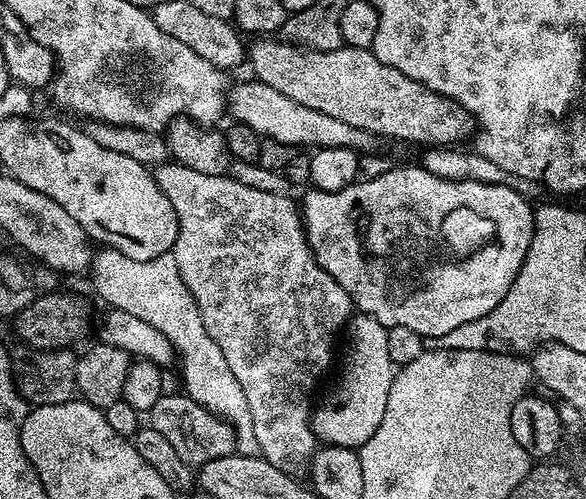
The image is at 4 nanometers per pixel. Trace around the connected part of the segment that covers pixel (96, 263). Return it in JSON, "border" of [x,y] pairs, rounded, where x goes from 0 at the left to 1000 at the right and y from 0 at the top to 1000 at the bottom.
{"border":[[[174,497],[159,511],[160,581],[183,607],[183,615],[210,621],[246,649],[259,649],[297,691],[302,723],[311,725],[311,749],[317,756],[316,788],[362,828],[374,830],[399,856],[399,890],[404,908],[435,916],[440,910],[437,866],[430,858],[430,826],[423,826],[423,794],[416,794],[382,705],[355,673],[348,657],[341,617],[321,585],[295,515],[278,513],[259,521],[225,521],[201,501]]]}

